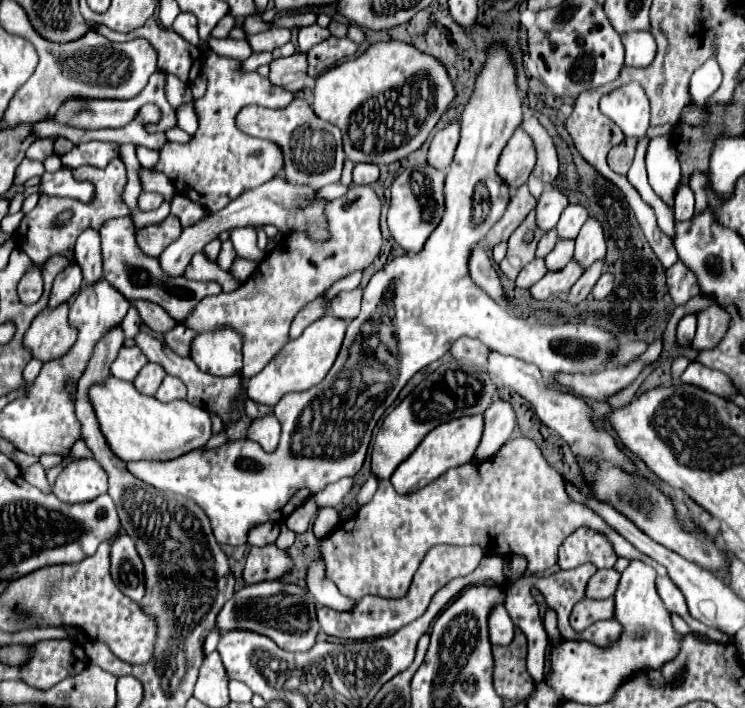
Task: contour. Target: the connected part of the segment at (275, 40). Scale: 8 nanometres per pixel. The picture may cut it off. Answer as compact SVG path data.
M270 29L270 31L264 31L264 33L256 33L256 35L250 35L248 37L248 45L254 53L260 53L260 51L274 51L282 45L286 45L290 41L290 29Z

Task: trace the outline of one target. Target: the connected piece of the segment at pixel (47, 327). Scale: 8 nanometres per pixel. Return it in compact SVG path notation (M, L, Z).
M62 303L62 305L54 307L54 309L46 307L34 317L32 325L28 327L28 331L24 335L24 345L32 349L32 355L36 359L40 359L40 361L58 359L76 343L76 329L72 329L72 325L68 321L68 309L70 309L70 305Z

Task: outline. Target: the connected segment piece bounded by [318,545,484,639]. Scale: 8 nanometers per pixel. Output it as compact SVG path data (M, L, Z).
M436 545L426 553L424 561L420 563L420 567L418 567L418 571L412 579L408 593L404 597L386 599L386 597L368 595L368 597L362 597L360 601L356 601L352 611L336 611L336 609L330 609L330 607L320 607L318 609L320 627L326 635L340 637L340 639L368 639L368 637L380 637L380 635L394 633L400 627L412 623L416 617L420 617L428 609L434 593L438 589L442 589L448 581L472 573L482 557L484 557L484 551L476 549L476 545L470 545L470 547Z

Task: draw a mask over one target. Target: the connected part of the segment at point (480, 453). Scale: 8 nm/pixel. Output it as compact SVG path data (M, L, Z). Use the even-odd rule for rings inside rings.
M496 401L484 411L484 435L476 449L476 457L492 457L510 437L516 427L516 411L508 401Z

